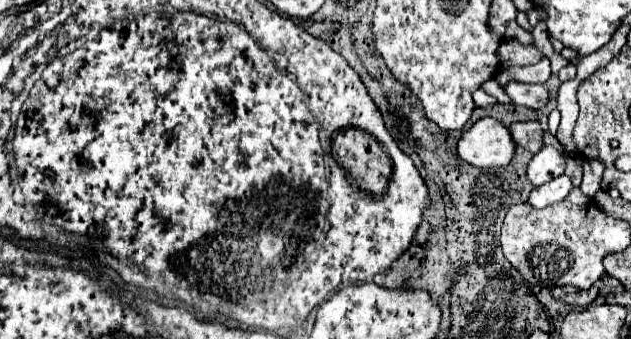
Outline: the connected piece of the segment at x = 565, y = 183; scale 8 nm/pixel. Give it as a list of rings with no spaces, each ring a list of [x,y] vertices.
[[[559,175],[539,187],[535,187],[529,195],[529,203],[537,209],[543,209],[551,203],[557,203],[561,199],[565,199],[569,195],[569,191],[573,189],[573,183],[571,183],[571,177],[567,175]]]

